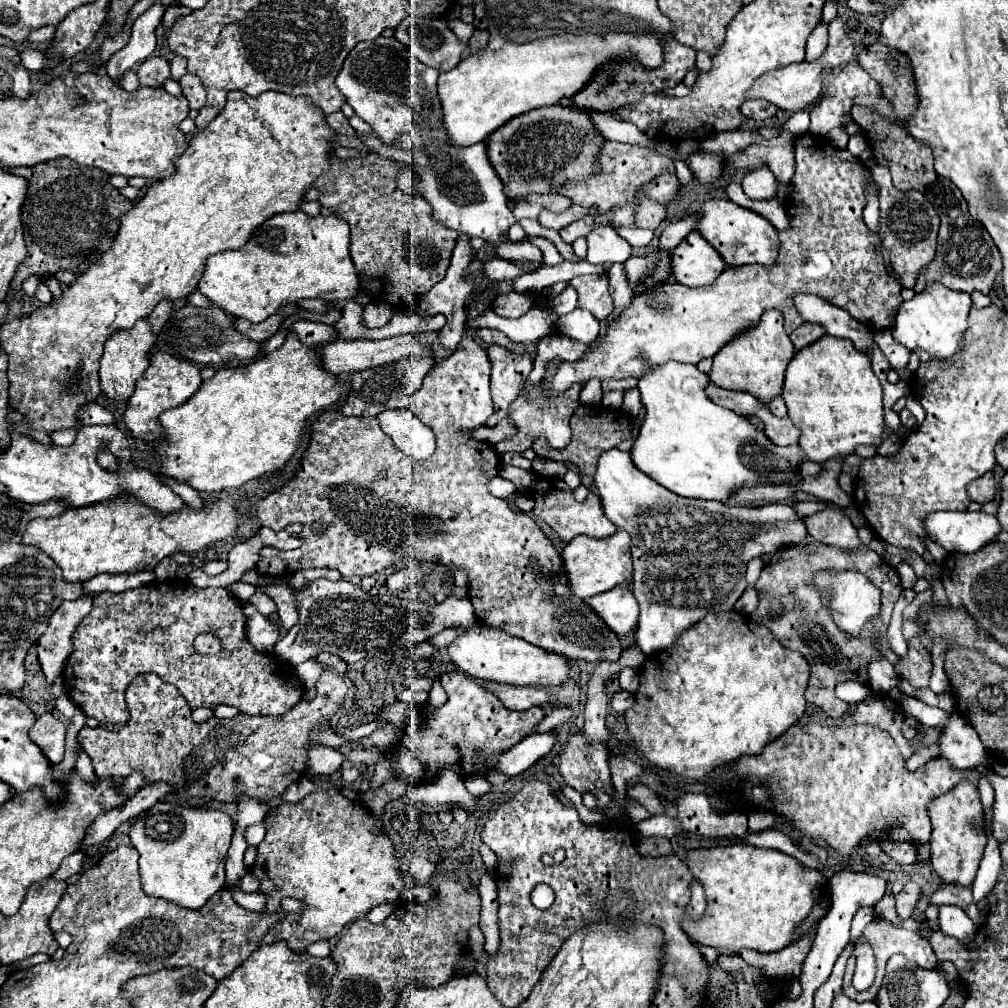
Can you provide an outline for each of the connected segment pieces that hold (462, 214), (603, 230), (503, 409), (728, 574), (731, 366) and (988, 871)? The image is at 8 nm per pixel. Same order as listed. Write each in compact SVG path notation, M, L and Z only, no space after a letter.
M377 37L373 41L361 41L351 49L335 83L355 113L371 125L375 137L381 139L381 143L395 147L399 135L411 127L423 131L425 151L421 153L421 159L417 159L415 169L421 177L427 173L433 177L431 189L435 189L435 197L427 197L427 201L433 209L433 219L439 225L467 237L481 237L501 259L521 263L529 273L537 271L543 265L543 251L529 241L513 243L505 239L515 217L507 207L503 183L489 163L487 141L461 149L455 149L455 145L449 141L447 129L443 125L441 101L437 95L437 77L439 73L425 71L425 65L419 63L403 43L397 43L393 37Z
M609 225L595 227L587 235L587 245L589 263L625 263L631 257L631 245Z
M489 345L487 355L491 363L491 397L495 405L495 413L487 419L487 425L493 427L507 417L507 407L521 395L533 361L529 355L513 355L499 345Z
M609 449L599 457L595 485L601 489L601 503L605 515L617 529L623 529L631 535L631 553L633 553L633 595L639 603L639 629L635 633L637 645L645 655L667 649L681 631L693 627L707 613L731 611L735 601L743 595L745 569L749 559L765 553L775 553L781 547L797 545L807 537L803 519L795 515L789 505L763 505L763 507L729 507L719 501L699 501L699 499L681 499L649 479L645 473L633 467L631 455L627 451Z
M767 309L765 315L761 315L757 329L747 331L745 335L739 335L737 339L733 339L733 343L727 343L713 357L713 367L711 367L709 379L715 385L719 385L721 389L747 391L753 397L757 397L763 405L769 405L783 391L785 369L793 355L795 355L795 347L793 347L789 335L783 331L781 311Z
M989 837L987 847L985 847L985 855L983 855L981 865L979 865L979 873L977 873L975 883L973 883L973 897L975 897L975 901L983 899L989 893L989 889L993 887L993 883L997 883L999 871L1001 871L999 843L993 841L993 837Z

